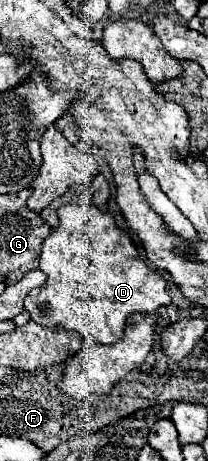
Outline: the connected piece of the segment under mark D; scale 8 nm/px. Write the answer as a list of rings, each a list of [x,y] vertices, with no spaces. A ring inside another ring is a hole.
[[[65,203],[65,205],[59,207],[57,215],[59,215],[59,227],[43,241],[43,247],[41,247],[41,265],[39,265],[39,267],[41,267],[43,273],[47,273],[49,279],[47,279],[47,283],[45,283],[43,287],[31,291],[31,293],[27,295],[27,299],[25,299],[25,309],[31,313],[31,319],[33,319],[33,321],[37,321],[37,323],[41,323],[41,325],[45,325],[45,327],[51,327],[51,329],[63,327],[65,331],[79,331],[85,339],[93,339],[93,341],[97,341],[97,343],[111,345],[111,343],[115,343],[115,341],[121,339],[123,327],[125,327],[125,319],[127,319],[131,313],[135,313],[135,311],[141,311],[141,313],[155,313],[161,305],[169,305],[169,303],[171,303],[171,297],[167,295],[167,289],[165,289],[165,287],[167,287],[167,281],[139,255],[139,251],[137,251],[135,243],[131,241],[131,237],[115,225],[113,217],[111,217],[107,211],[101,211],[99,207],[95,207],[95,205],[85,205],[85,203]]]

